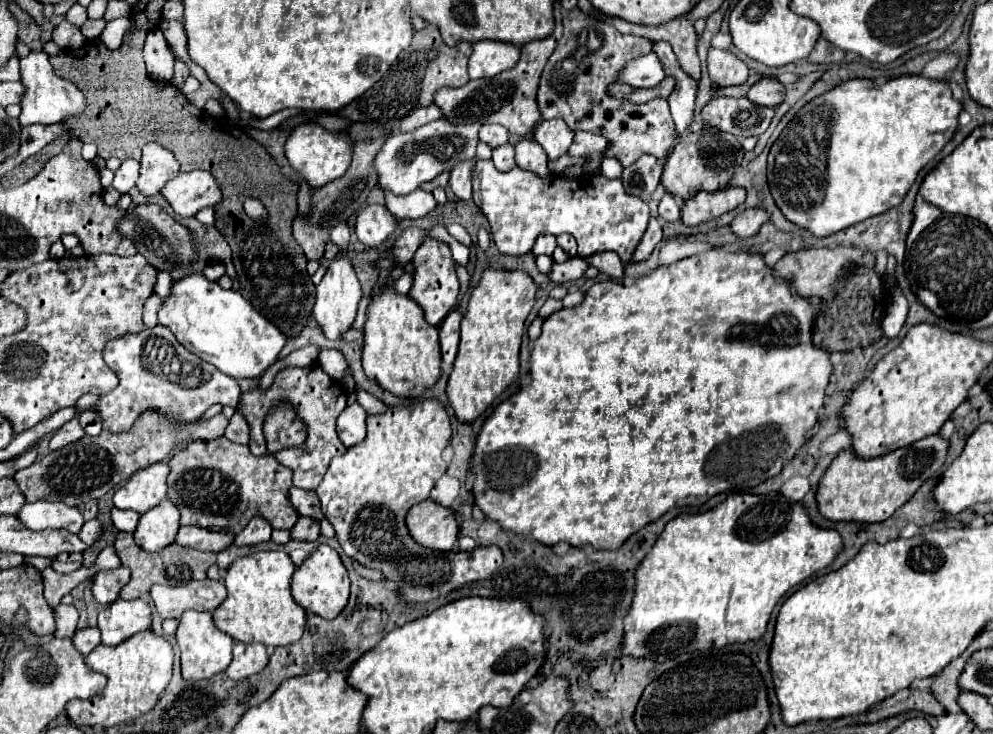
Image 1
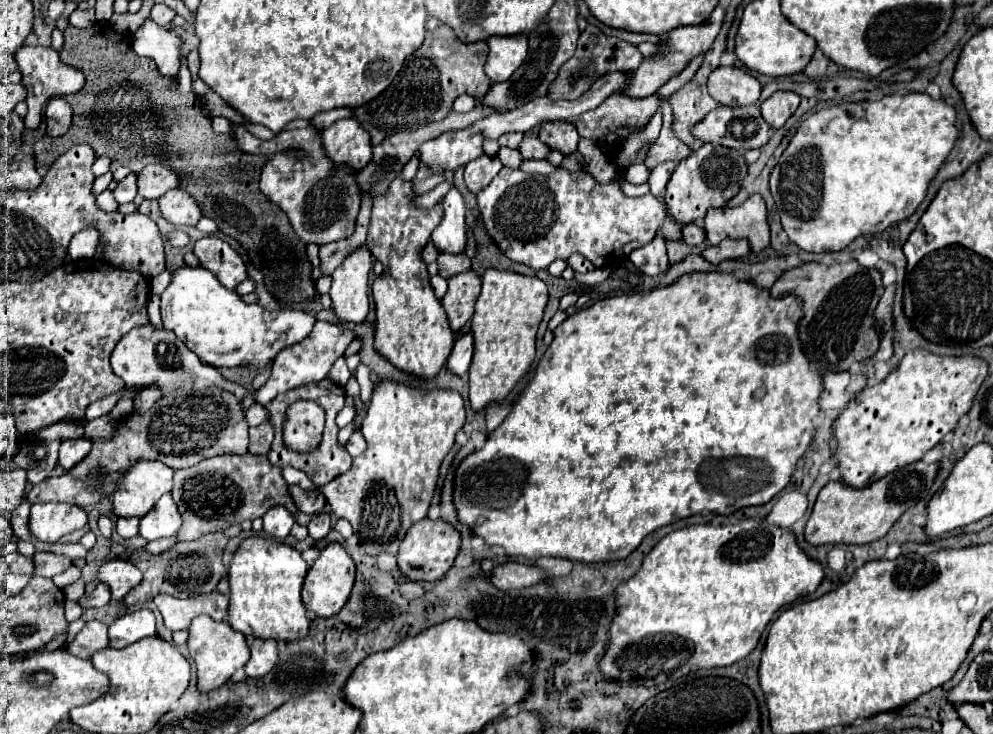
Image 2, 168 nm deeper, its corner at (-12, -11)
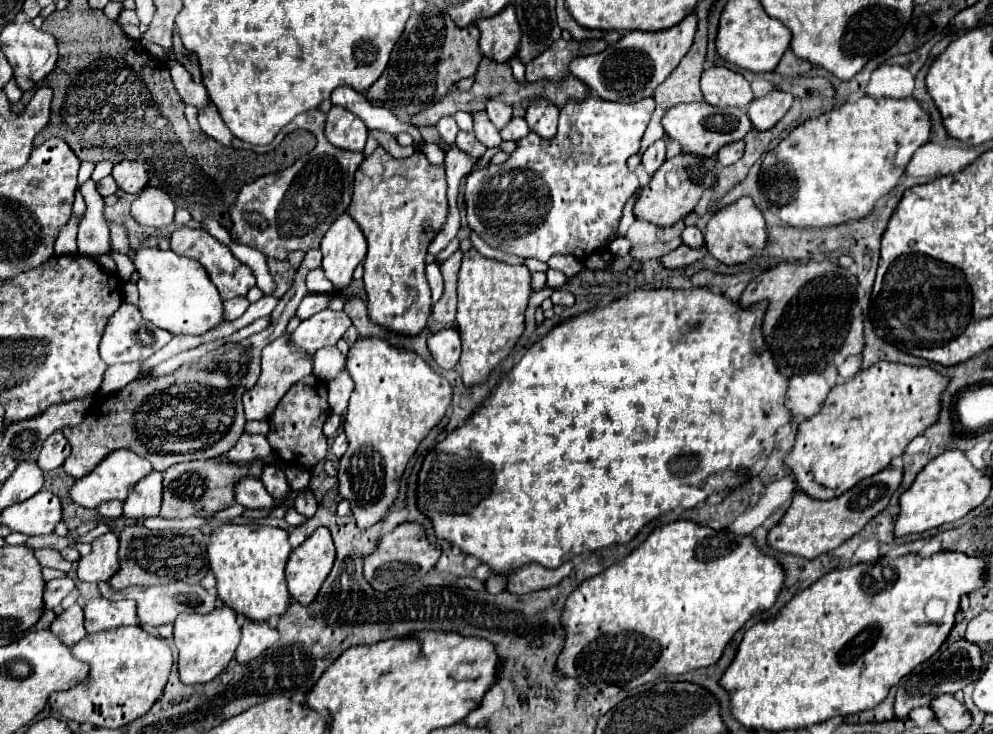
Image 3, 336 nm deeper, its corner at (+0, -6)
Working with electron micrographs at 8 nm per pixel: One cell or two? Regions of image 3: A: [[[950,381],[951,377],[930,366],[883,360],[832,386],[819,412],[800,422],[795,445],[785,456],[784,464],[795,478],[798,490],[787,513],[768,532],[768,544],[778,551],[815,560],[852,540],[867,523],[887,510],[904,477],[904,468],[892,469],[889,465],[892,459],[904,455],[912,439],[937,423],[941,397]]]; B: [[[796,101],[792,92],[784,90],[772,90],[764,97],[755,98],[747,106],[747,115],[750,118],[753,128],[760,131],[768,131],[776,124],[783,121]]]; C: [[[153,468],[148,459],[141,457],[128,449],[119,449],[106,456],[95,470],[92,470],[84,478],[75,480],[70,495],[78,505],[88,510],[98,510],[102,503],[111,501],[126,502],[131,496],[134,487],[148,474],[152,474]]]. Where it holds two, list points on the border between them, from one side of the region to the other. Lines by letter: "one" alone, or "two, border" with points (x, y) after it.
A: two, border (889, 467), (862, 478), (854, 486), (832, 498), (815, 498), (798, 489)
B: one
C: one

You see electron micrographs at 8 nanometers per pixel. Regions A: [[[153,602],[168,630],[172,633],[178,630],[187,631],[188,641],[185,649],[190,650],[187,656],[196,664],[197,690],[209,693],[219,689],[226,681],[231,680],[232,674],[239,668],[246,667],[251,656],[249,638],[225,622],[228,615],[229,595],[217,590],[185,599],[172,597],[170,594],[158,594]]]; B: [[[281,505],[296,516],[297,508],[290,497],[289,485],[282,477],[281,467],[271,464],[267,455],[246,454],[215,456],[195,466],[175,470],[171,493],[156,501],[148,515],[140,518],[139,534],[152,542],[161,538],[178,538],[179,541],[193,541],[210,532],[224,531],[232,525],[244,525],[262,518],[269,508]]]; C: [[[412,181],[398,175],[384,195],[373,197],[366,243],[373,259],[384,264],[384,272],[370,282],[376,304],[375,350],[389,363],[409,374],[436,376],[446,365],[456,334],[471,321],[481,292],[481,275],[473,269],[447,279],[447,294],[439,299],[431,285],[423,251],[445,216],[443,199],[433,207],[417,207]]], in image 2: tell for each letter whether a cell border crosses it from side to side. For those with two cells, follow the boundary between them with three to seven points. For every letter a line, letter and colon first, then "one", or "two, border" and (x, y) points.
A: two, border (224, 621), (216, 621), (207, 614), (200, 614), (189, 624), (187, 630)
B: two, border (171, 493), (173, 502), (181, 515), (181, 524), (174, 536)
C: two, border (441, 299), (441, 306), (447, 315), (449, 326), (455, 334)

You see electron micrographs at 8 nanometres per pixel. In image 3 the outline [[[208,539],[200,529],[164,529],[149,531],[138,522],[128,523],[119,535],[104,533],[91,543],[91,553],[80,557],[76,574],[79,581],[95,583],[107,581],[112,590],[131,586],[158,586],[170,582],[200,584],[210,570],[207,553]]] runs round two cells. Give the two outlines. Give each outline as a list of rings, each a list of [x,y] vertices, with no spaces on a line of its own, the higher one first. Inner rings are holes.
[[[138,522],[128,523],[120,531],[118,560],[120,561],[120,571],[107,581],[112,590],[120,591],[131,586],[158,586],[167,585],[170,582],[183,582],[188,585],[200,584],[204,575],[210,570],[207,553],[208,539],[202,534],[200,529],[164,529],[158,532],[149,531]]]
[[[113,532],[104,533],[91,543],[91,553],[80,557],[76,574],[79,581],[95,583],[109,581],[120,571],[118,560],[119,536]]]

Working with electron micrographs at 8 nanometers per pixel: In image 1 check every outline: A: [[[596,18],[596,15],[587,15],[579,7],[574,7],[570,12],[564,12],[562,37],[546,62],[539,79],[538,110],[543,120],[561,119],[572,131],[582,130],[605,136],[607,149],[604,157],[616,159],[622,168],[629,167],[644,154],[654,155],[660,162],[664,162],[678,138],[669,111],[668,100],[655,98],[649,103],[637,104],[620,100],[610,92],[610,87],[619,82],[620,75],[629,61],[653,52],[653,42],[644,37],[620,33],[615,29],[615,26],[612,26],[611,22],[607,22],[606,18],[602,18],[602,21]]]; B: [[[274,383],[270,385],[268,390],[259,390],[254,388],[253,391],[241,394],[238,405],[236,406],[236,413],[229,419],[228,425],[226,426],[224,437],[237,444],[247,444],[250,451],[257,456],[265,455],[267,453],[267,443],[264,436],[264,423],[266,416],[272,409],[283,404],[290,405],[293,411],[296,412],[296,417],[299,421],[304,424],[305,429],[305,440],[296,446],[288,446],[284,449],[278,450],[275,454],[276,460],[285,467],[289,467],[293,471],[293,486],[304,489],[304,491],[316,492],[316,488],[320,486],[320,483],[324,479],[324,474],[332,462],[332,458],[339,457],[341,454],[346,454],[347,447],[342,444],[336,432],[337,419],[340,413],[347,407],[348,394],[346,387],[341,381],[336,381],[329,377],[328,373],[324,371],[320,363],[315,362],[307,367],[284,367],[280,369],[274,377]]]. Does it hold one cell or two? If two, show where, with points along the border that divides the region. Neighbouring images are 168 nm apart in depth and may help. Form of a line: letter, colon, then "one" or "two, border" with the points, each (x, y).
A: one
B: two, border (236, 411), (247, 422), (249, 428), (247, 443)

